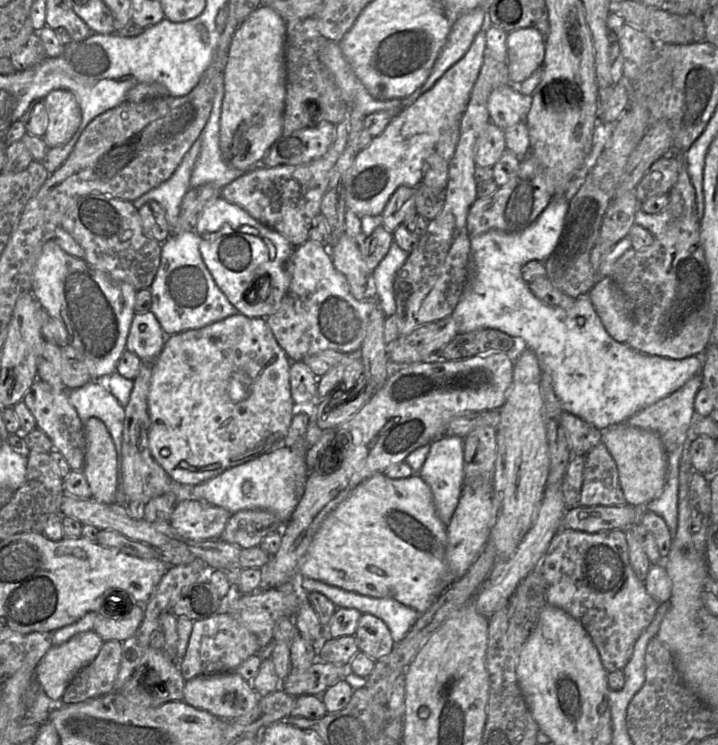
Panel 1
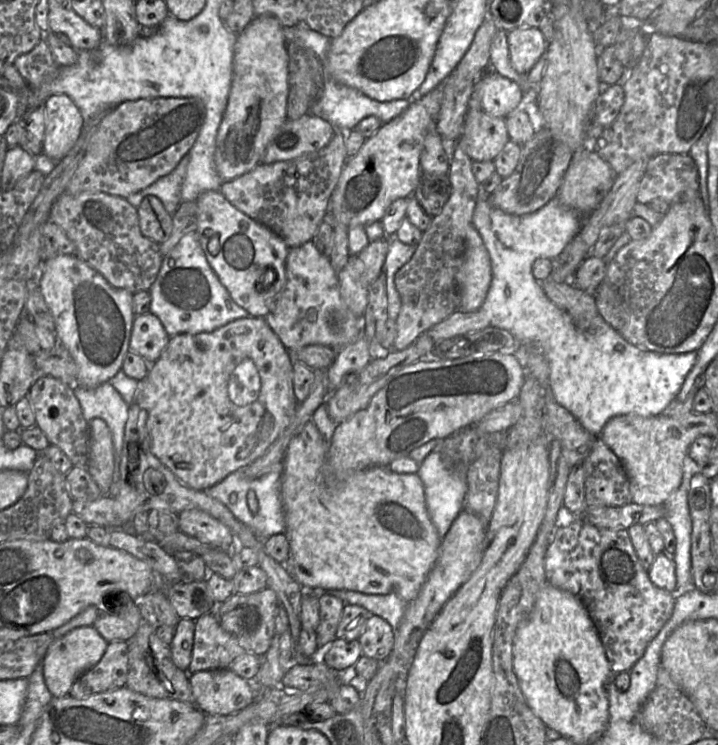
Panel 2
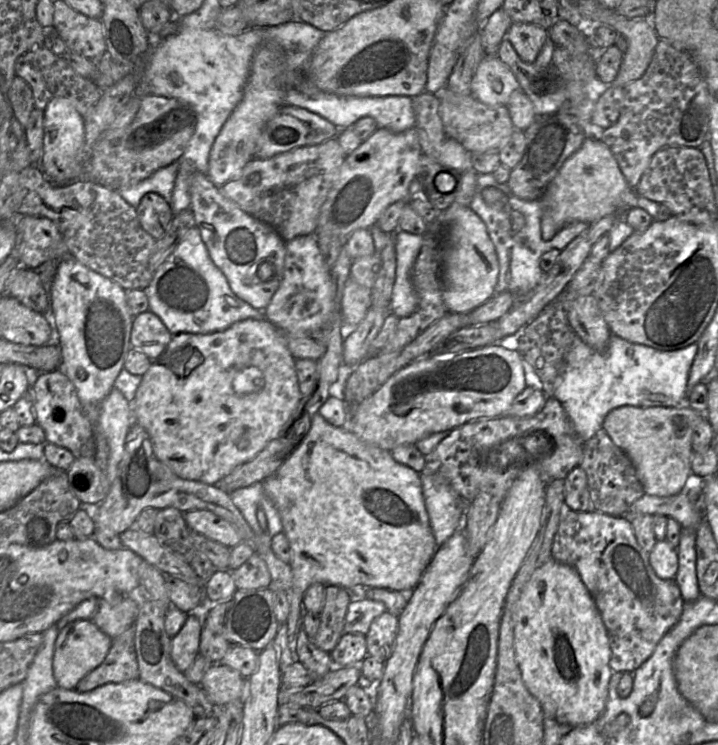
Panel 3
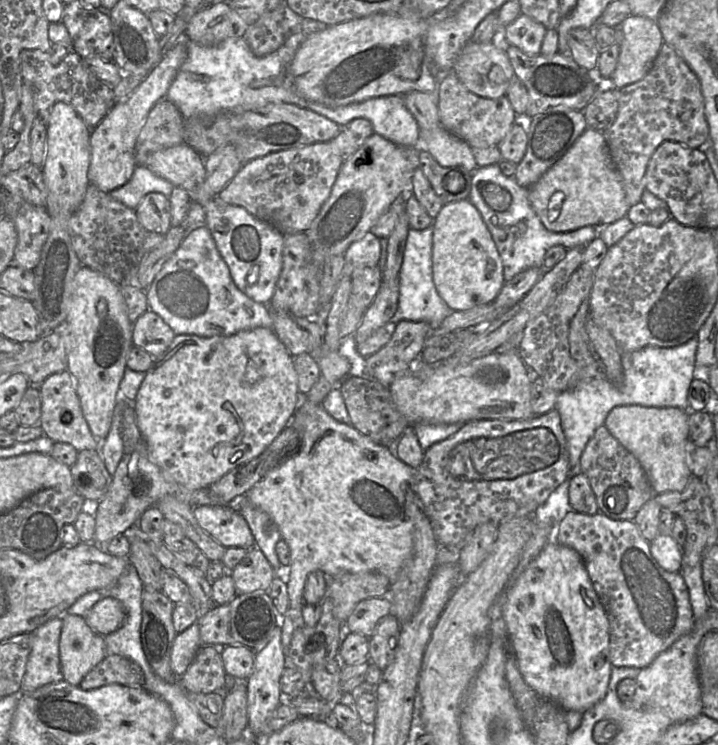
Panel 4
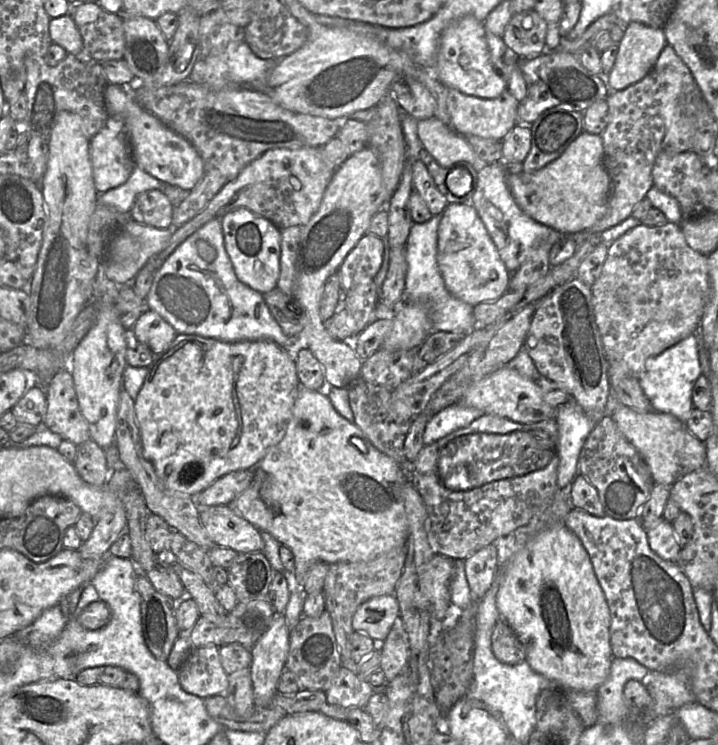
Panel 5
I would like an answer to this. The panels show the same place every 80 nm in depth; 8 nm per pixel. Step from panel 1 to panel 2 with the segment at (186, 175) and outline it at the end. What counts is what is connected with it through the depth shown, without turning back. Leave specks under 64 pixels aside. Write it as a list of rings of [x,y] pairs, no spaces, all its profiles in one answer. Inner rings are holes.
[[[188,152],[171,173],[159,178],[150,186],[131,194],[126,200],[133,207],[137,208],[145,197],[154,195],[161,200],[165,210],[170,215],[173,215],[181,203],[181,187],[185,178],[189,158]]]

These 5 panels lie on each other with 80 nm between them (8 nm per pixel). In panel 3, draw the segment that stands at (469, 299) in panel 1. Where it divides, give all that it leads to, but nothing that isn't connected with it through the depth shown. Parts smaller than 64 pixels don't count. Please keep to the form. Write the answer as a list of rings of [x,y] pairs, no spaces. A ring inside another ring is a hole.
[[[478,174],[476,191],[470,208],[483,220],[493,242],[499,262],[499,275],[495,294],[511,292],[517,297],[530,293],[541,281],[544,273],[539,267],[540,257],[552,250],[564,250],[567,245],[589,226],[575,222],[565,226],[554,237],[544,240],[541,232],[543,204],[541,200],[524,200],[512,194],[506,183],[498,183],[493,174]],[[613,334],[607,348],[599,352],[577,336],[566,355],[552,397],[561,403],[581,440],[587,442],[602,430],[606,416],[613,409],[622,406],[674,408],[685,405],[688,376],[697,352],[698,342],[683,349],[662,351],[631,343]]]

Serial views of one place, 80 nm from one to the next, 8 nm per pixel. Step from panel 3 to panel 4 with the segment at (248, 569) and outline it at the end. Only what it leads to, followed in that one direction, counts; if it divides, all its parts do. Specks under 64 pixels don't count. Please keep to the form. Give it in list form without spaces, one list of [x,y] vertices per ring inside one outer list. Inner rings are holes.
[[[256,547],[248,550],[246,556],[230,571],[237,593],[267,591],[276,572]]]

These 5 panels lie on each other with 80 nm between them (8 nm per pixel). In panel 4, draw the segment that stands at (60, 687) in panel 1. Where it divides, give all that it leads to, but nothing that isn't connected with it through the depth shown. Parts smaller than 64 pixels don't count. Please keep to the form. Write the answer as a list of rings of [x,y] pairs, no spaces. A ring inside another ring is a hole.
[[[64,613],[59,642],[62,678],[79,686],[83,677],[107,656],[104,636],[96,633],[85,617]]]

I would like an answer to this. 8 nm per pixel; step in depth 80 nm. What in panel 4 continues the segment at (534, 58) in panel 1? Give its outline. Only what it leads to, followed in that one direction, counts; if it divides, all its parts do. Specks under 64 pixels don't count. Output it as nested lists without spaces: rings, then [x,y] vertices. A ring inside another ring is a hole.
[[[520,14],[514,22],[501,30],[498,42],[515,46],[528,56],[538,56],[541,52],[541,46],[546,32],[547,29],[544,25]]]

